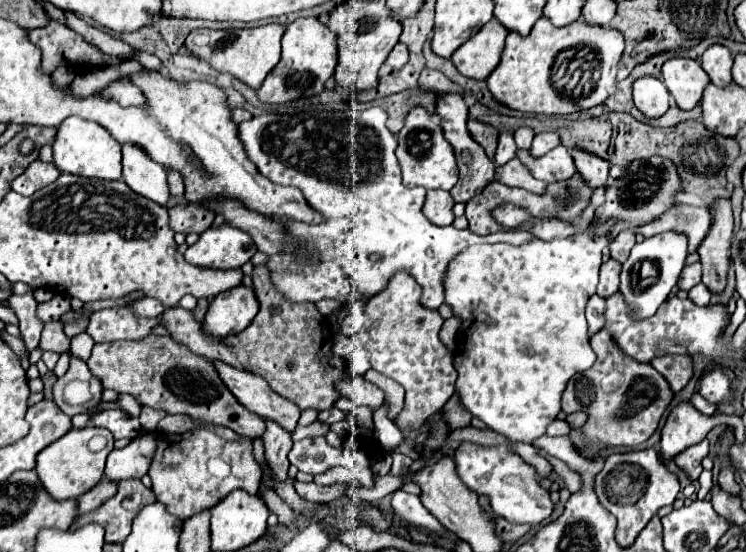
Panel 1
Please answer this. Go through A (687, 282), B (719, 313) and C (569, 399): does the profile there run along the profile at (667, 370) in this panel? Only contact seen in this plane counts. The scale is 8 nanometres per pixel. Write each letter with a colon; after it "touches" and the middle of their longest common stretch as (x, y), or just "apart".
A: apart
B: touches (670, 354)
C: touches (662, 377)

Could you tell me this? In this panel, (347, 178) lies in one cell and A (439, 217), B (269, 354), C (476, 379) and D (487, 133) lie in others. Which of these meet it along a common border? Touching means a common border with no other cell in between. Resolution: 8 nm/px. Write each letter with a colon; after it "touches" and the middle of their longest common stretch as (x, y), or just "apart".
A: touches (427, 217)
B: touches (282, 292)
C: touches (473, 245)
D: apart

